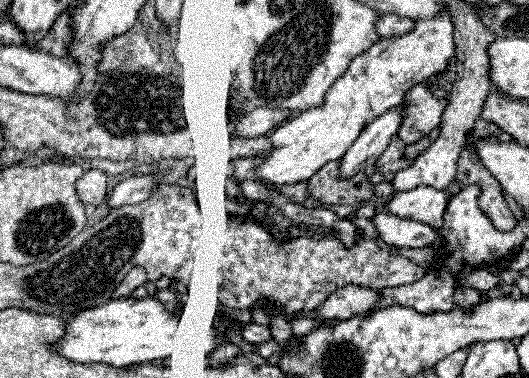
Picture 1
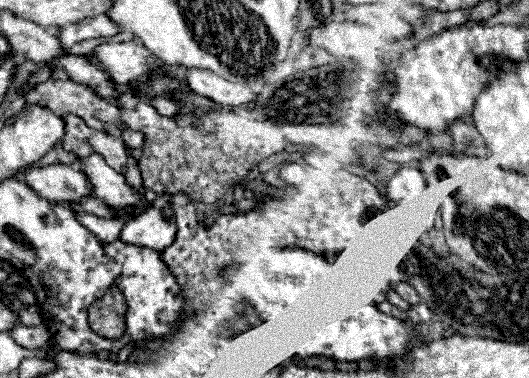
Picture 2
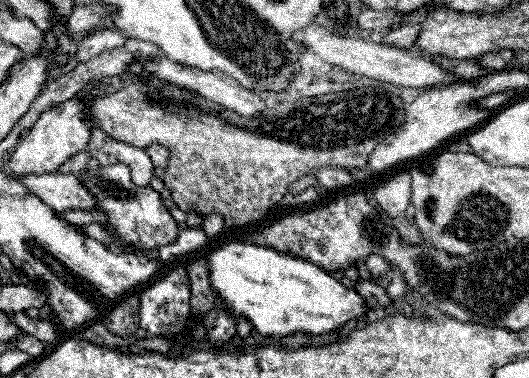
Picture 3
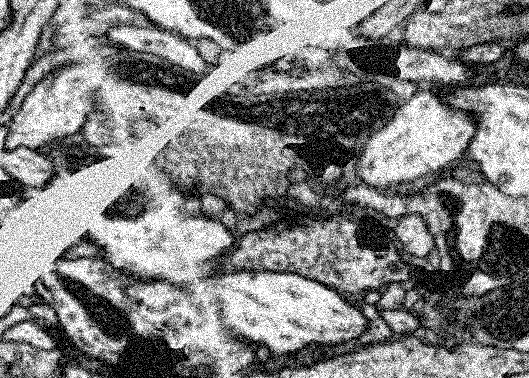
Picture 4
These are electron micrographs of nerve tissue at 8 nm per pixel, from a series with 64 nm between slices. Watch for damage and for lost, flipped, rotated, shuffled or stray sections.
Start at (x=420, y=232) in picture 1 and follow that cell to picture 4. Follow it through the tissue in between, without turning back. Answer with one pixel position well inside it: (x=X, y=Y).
(x=201, y=239)

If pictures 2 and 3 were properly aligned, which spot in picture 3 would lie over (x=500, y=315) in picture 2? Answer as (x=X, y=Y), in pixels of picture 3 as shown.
(x=470, y=290)

